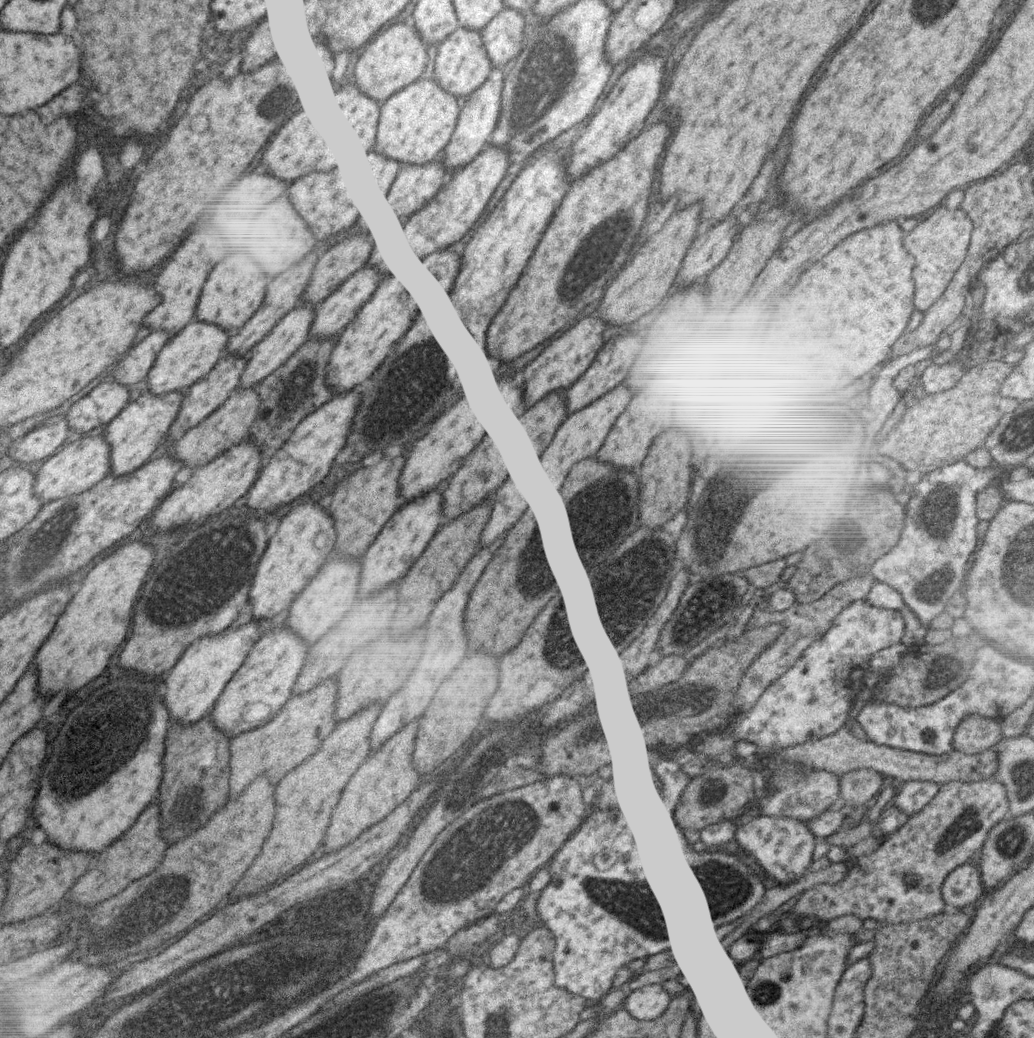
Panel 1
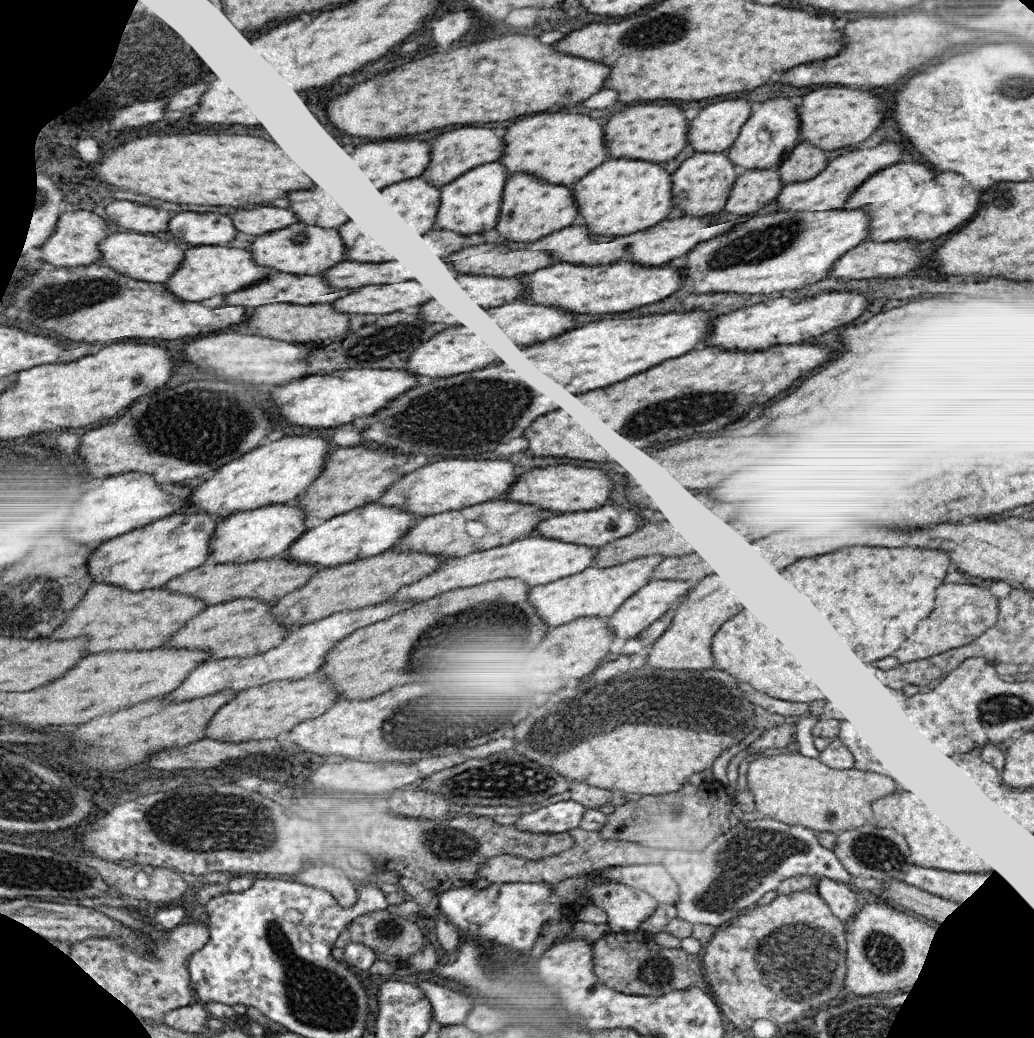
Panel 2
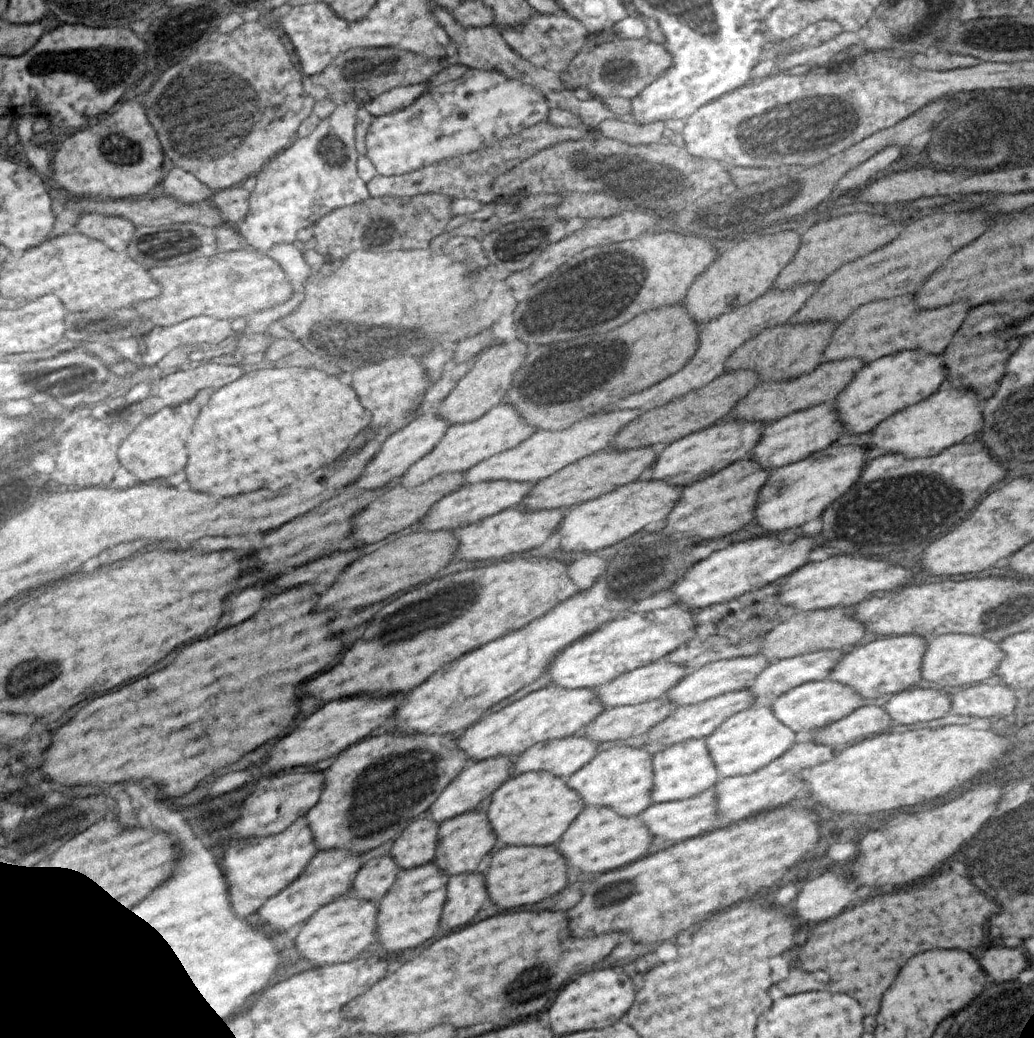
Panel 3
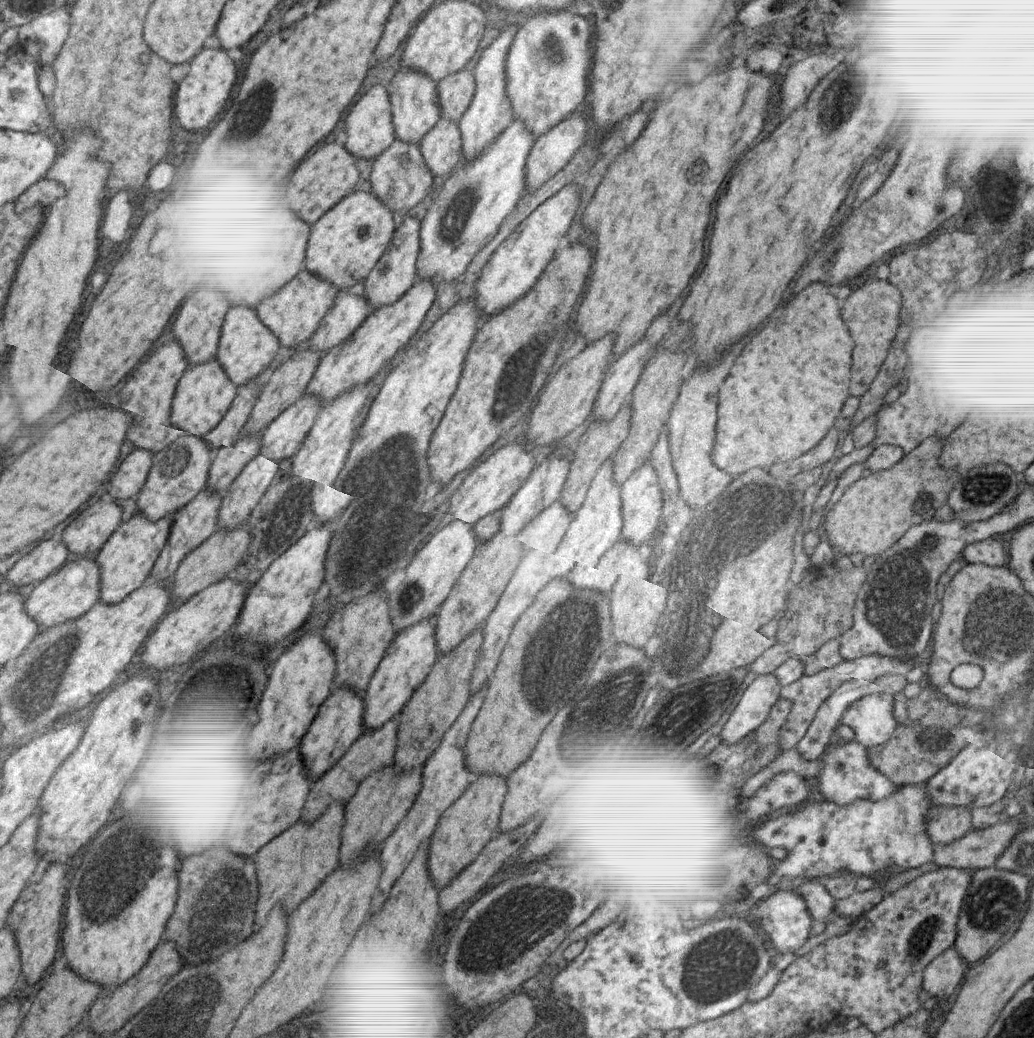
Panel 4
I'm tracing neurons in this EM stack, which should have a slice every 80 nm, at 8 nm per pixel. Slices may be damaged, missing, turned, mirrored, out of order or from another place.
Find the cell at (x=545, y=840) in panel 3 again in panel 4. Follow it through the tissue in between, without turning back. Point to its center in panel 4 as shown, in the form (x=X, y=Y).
(x=342, y=248)

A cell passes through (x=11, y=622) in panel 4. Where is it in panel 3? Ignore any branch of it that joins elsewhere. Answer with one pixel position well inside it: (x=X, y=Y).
(x=1030, y=654)

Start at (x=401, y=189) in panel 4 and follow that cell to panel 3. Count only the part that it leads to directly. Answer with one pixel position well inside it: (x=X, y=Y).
(x=465, y=840)

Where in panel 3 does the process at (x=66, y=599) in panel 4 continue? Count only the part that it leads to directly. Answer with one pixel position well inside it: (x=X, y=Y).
(x=951, y=659)

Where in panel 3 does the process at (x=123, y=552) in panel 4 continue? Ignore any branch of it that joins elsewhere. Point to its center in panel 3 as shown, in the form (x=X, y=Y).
(x=891, y=664)

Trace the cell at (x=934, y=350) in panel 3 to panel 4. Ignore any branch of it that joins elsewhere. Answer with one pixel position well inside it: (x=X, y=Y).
(x=289, y=868)

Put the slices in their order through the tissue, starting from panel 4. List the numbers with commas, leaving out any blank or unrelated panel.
4, 2, 1, 3

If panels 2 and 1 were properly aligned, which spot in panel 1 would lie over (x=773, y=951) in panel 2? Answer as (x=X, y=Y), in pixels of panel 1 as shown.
(x=1022, y=572)

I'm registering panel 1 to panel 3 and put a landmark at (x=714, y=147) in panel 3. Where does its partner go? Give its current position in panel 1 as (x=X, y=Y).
(x=548, y=793)

